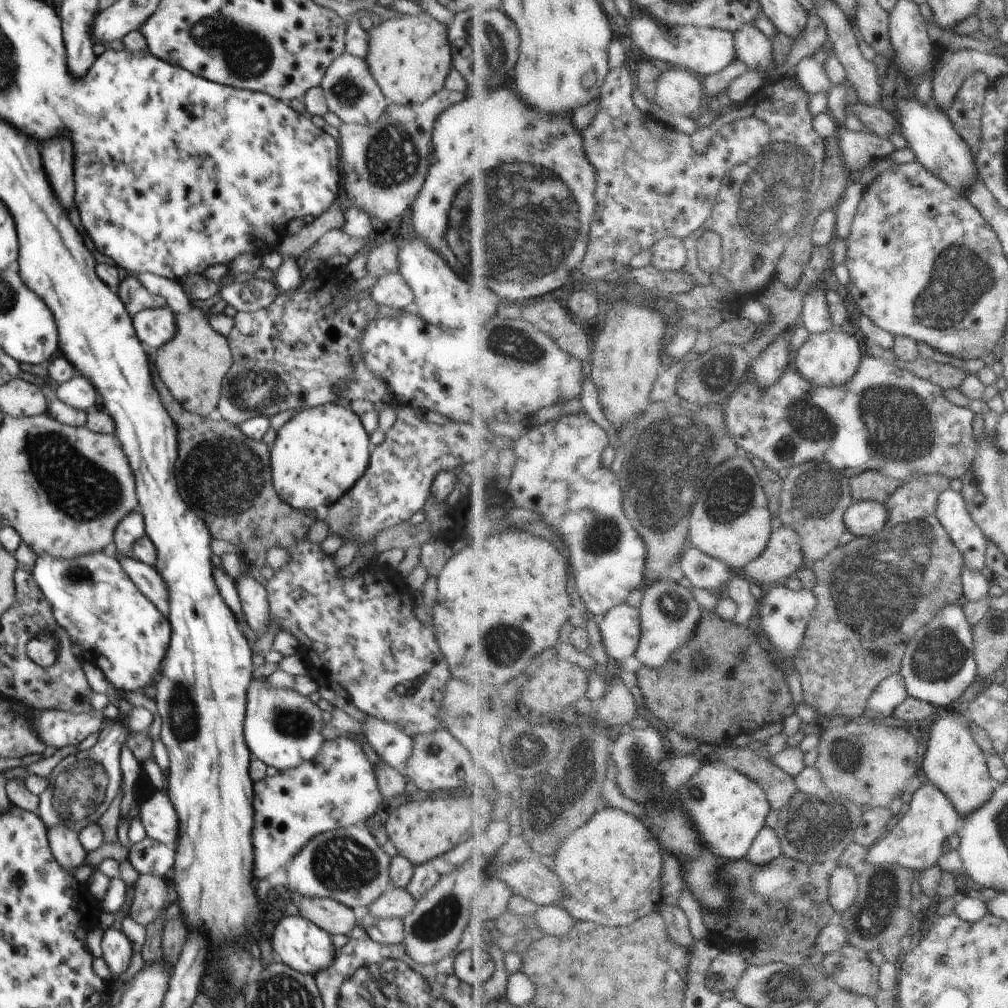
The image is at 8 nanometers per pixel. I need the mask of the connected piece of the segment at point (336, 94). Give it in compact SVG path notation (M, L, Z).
M348 52L340 54L328 66L319 87L324 92L329 112L336 114L344 125L374 124L389 106L389 102L382 95L365 60L358 58L358 56L352 56Z

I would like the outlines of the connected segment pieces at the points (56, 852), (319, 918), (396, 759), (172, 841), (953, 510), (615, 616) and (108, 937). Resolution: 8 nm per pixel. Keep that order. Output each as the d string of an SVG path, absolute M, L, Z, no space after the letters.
M68 823L58 824L47 830L47 838L52 856L60 868L73 874L79 873L87 854L80 844L79 833L70 828Z
M294 895L294 902L300 910L299 916L310 920L330 936L348 936L356 924L353 910L336 900Z
M371 715L362 722L362 732L383 762L390 764L399 774L405 775L404 766L414 748L410 734L399 726Z
M156 790L141 803L139 818L147 837L172 849L177 847L180 822L172 802L164 791Z
M948 488L940 494L940 521L947 534L951 536L952 542L959 551L962 552L963 564L972 570L980 570L985 567L985 555L989 540L984 536L984 532L975 524L970 512L967 510L967 502L961 492L954 492Z
M622 604L600 620L611 659L616 663L636 657L643 638L643 611L632 604Z
M111 927L104 931L102 952L102 958L112 974L112 984L130 965L133 954L132 942L126 937L126 934L123 934L123 930L115 930Z

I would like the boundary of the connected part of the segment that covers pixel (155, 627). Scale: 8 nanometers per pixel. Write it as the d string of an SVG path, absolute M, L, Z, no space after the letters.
M108 551L84 554L78 558L36 554L31 574L50 604L58 625L68 632L73 645L81 647L87 660L102 670L111 687L117 691L137 692L155 684L170 645L170 624L167 617L134 585L117 558Z

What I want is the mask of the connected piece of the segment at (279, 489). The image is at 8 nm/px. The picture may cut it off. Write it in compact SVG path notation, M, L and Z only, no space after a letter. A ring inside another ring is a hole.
M328 402L325 406L321 405L318 407L306 408L292 414L288 422L277 431L276 442L274 442L274 446L272 446L272 449L269 451L272 484L280 500L296 510L321 512L323 509L332 506L336 500L340 500L340 498L360 480L361 475L366 472L371 456L371 445L369 435L361 424L361 419L356 414L352 412L350 408L344 408L344 406L340 406L340 404Z

